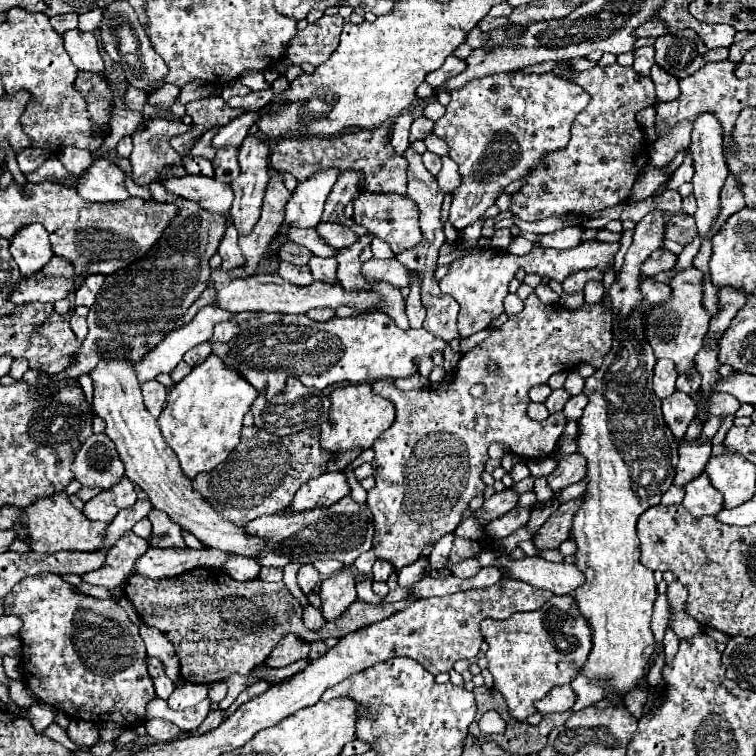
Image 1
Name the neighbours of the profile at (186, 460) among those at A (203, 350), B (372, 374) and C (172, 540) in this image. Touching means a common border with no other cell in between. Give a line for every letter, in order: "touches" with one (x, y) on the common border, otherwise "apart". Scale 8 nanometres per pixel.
A: touches (202, 361)
B: touches (237, 369)
C: apart

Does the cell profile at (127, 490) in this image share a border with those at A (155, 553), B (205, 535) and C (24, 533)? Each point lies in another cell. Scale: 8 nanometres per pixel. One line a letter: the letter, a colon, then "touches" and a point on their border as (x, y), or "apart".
A: apart
B: touches (131, 480)
C: touches (92, 519)

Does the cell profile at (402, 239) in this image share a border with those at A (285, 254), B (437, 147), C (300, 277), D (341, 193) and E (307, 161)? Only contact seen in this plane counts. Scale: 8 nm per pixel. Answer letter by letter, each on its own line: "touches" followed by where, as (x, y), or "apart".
A: apart
B: apart
C: apart
D: touches (356, 195)
E: touches (383, 192)

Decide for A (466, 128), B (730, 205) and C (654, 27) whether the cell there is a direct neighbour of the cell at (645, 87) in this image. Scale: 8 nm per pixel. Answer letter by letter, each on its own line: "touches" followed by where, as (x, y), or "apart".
A: touches (572, 121)
B: apart
C: apart

